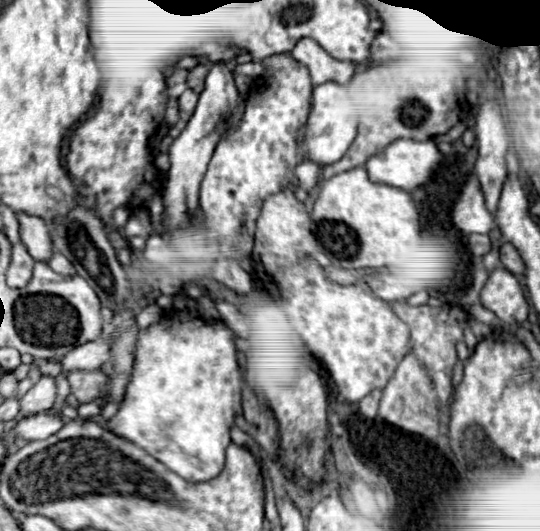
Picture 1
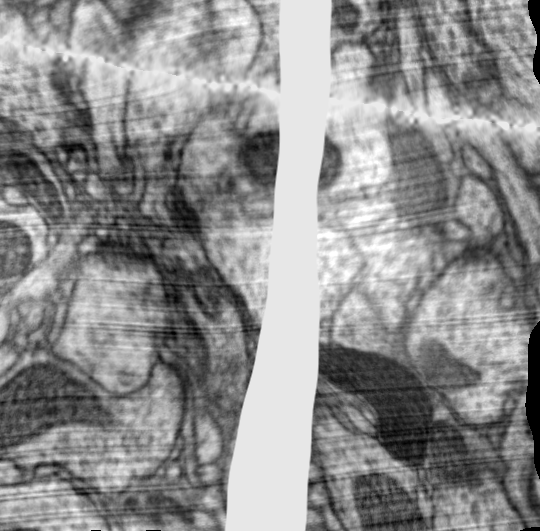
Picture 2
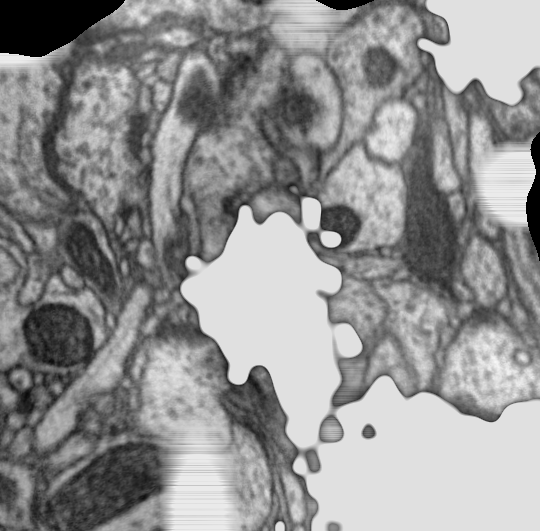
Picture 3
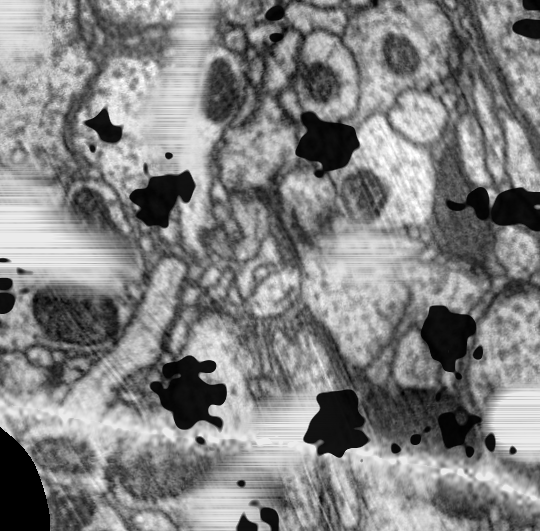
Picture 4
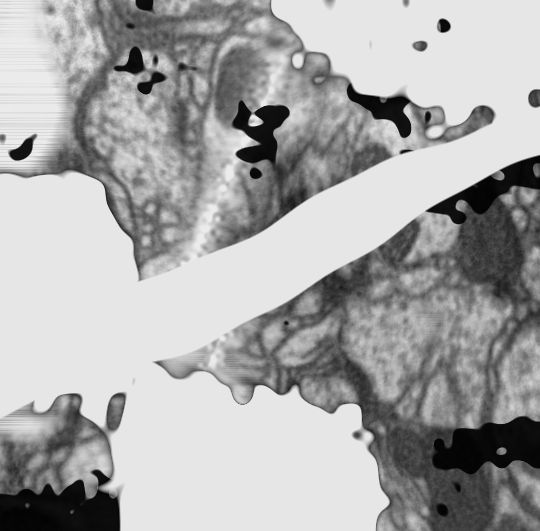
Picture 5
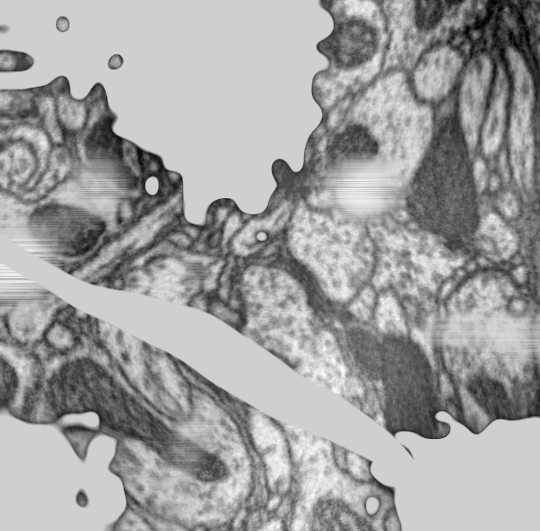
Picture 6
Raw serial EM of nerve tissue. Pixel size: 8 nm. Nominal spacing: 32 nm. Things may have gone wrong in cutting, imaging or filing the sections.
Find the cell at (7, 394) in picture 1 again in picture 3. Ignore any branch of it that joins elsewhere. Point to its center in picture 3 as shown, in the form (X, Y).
(15, 421)

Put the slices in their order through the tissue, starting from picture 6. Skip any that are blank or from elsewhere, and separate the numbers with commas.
6, 5, 4, 3, 2, 1

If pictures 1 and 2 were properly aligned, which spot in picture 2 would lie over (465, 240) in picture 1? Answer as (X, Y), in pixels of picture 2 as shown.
(429, 148)

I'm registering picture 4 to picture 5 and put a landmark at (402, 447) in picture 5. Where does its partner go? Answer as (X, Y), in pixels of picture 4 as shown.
(381, 412)

